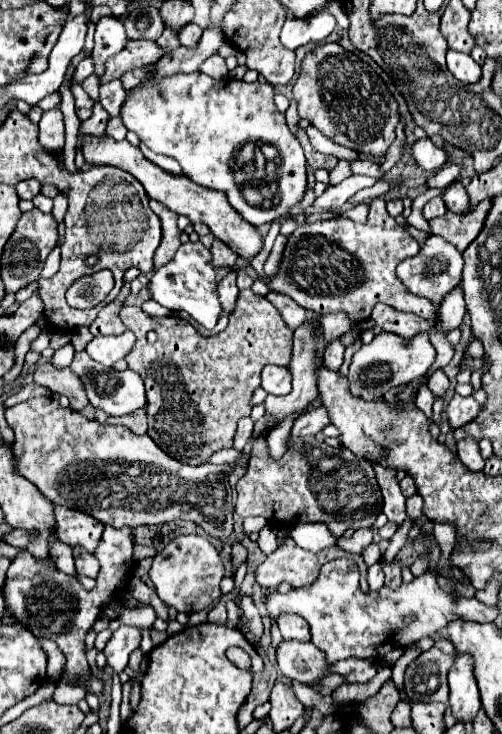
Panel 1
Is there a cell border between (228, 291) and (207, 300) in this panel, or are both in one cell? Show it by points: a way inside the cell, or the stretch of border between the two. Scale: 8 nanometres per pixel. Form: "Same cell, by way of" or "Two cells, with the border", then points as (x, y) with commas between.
Two cells, with the border (176, 314), (187, 312), (201, 326), (204, 326), (206, 329), (213, 329), (217, 325), (217, 320), (222, 310), (219, 297), (217, 296), (218, 283)

